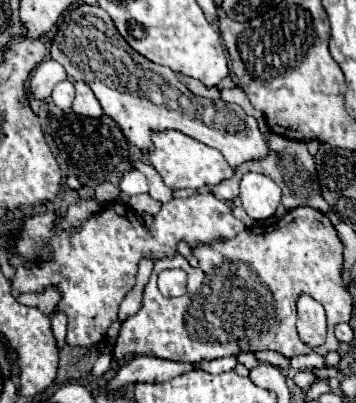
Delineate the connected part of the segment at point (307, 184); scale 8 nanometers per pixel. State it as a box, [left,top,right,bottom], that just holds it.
[213,134,329,212]

